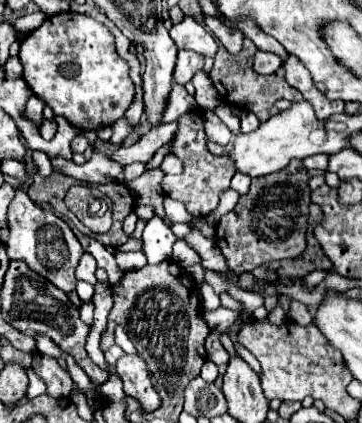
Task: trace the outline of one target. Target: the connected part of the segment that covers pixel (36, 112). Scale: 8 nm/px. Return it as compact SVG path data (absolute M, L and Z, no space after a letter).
M33 96L29 102L27 102L27 108L25 108L25 114L27 114L27 118L31 118L37 126L39 126L39 122L41 122L41 118L43 118L43 102L37 98L37 96Z

